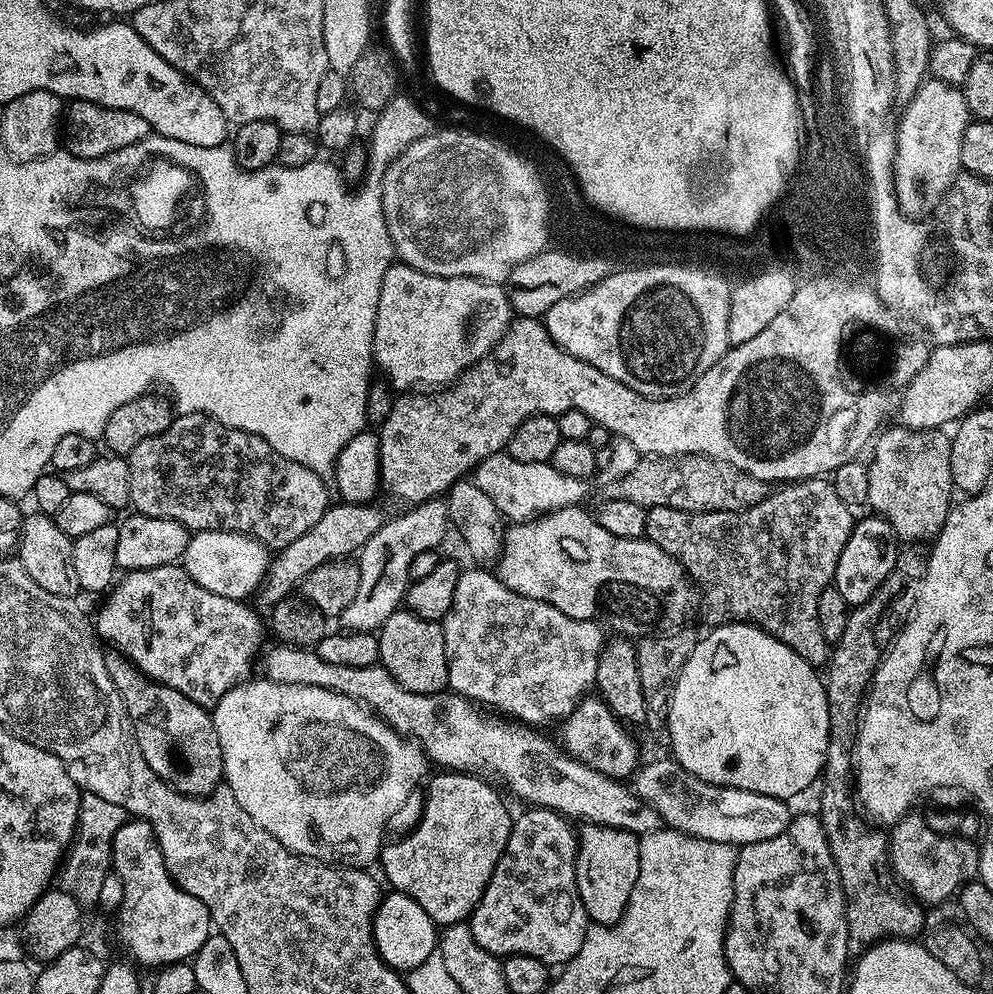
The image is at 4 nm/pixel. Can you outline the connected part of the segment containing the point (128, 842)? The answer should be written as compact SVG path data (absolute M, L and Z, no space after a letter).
M129 818L126 820L125 824L118 830L116 836L114 836L113 842L113 852L112 852L112 868L121 878L123 886L125 886L125 898L119 906L118 917L116 920L116 932L120 935L120 940L122 943L128 947L128 952L137 960L140 964L156 964L155 966L163 966L166 964L178 964L181 962L191 961L192 957L196 955L196 951L202 946L202 942L206 942L208 936L213 935L214 925L212 923L212 915L206 910L206 906L198 898L194 898L190 893L181 888L175 880L172 879L168 874L168 867L166 862L162 858L162 850L158 846L158 838L154 834L154 830L150 826L148 820L138 820L135 818Z

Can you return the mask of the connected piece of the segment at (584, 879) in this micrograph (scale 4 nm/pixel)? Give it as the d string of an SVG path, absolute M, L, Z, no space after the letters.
M581 823L578 828L576 881L582 906L592 924L616 924L634 894L640 873L640 836L635 832Z

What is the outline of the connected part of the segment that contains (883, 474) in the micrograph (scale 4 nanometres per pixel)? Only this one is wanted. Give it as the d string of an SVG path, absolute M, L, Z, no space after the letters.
M885 427L871 445L867 507L890 522L897 541L908 546L920 546L935 540L954 507L954 485L950 474L952 438L939 428L914 430L895 427Z

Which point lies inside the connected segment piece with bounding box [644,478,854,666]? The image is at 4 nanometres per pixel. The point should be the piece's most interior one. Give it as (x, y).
(767, 565)

